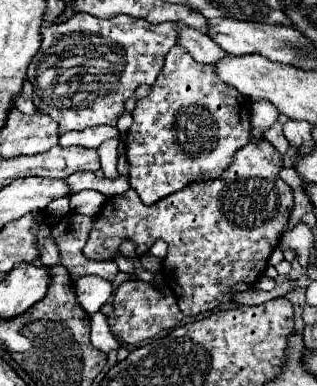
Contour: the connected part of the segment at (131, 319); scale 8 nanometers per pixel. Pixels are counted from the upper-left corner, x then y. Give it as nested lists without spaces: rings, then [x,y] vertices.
[[[132,278],[122,286],[118,286],[112,298],[112,306],[114,306],[114,312],[112,316],[108,316],[108,324],[110,324],[112,336],[120,344],[136,344],[146,338],[152,338],[166,328],[178,326],[184,318],[172,294],[162,294],[162,292],[158,294],[148,282],[142,282],[138,278]]]

